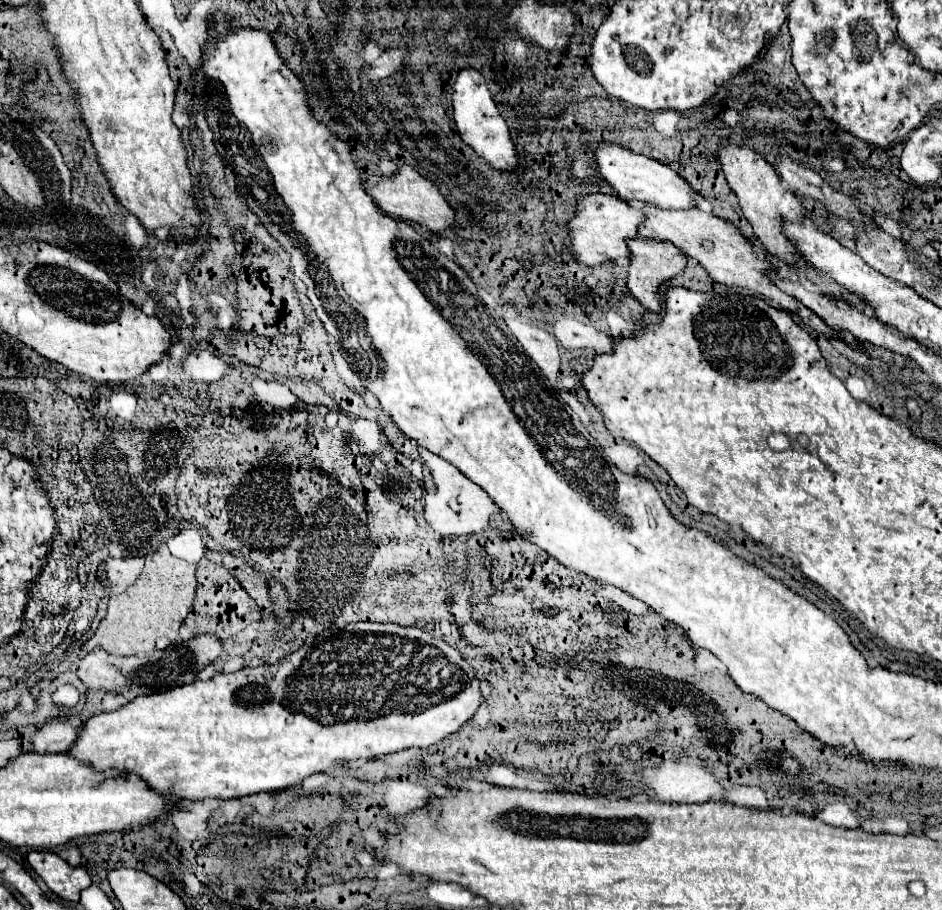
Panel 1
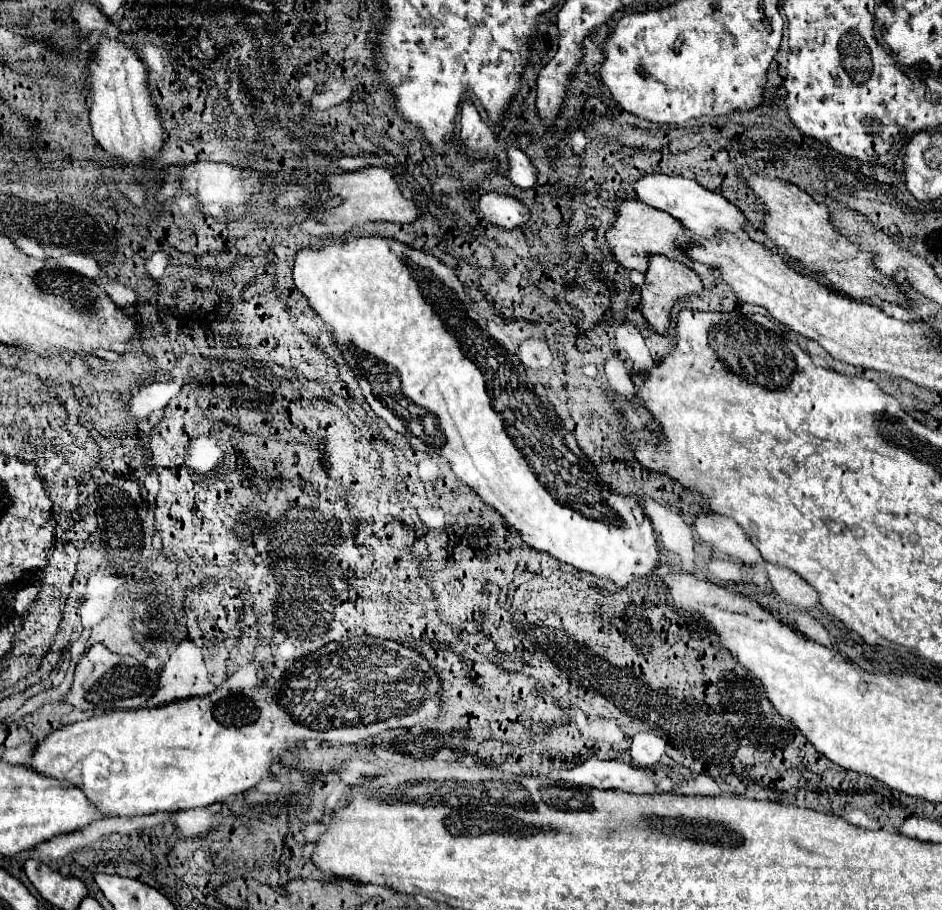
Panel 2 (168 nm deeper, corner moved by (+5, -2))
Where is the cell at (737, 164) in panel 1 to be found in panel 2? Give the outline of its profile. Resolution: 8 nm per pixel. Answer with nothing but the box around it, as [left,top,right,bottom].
[741,176,907,306]

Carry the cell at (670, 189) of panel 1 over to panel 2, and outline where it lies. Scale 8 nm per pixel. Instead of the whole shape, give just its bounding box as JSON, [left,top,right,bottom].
[633,174,745,236]

